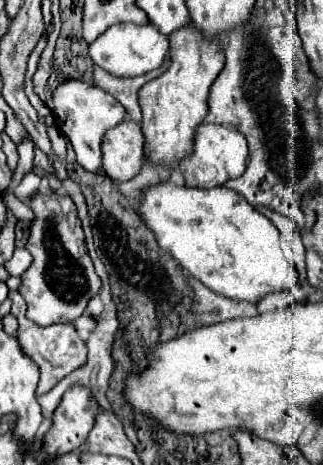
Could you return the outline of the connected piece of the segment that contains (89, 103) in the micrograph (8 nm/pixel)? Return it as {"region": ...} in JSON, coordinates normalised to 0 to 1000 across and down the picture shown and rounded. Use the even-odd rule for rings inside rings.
{"region":[[[207,172],[195,181],[176,185],[176,194],[164,198],[164,249],[176,258],[183,280],[214,297],[232,331],[238,331],[238,348],[282,370],[307,370],[313,366],[313,297],[325,288],[325,280],[350,275],[356,267],[375,267],[393,249],[393,237],[362,224],[362,215],[288,185],[269,181],[257,172]]]}

